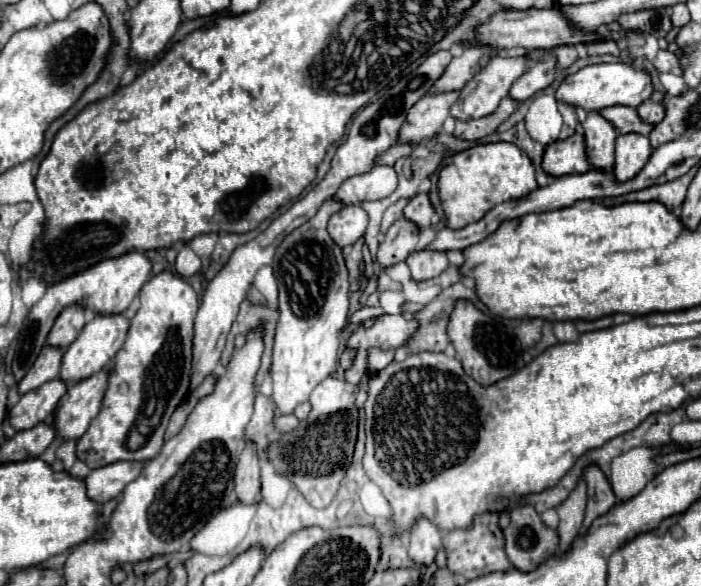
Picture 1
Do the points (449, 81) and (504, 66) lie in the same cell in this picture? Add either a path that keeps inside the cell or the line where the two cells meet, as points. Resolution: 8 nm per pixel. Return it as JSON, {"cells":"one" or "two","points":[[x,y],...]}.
{"cells":"two","points":[[459,92],[482,67],[486,66],[492,55],[496,53]]}

